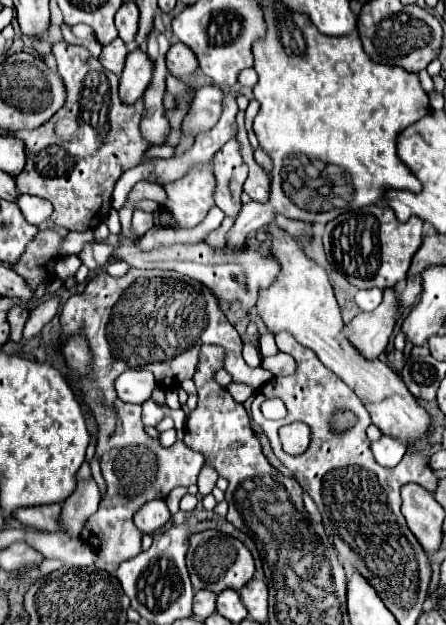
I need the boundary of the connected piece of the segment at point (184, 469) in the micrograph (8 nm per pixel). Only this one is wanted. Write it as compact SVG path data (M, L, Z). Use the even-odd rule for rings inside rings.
M128 269L122 277L110 277L108 273L96 273L84 293L72 295L62 305L62 333L72 335L84 331L94 355L94 371L88 385L88 403L94 409L100 423L100 437L96 445L96 457L106 479L106 497L82 531L82 539L100 557L96 567L104 571L116 571L122 561L128 561L140 553L142 533L132 523L132 515L152 499L166 499L166 495L178 485L192 485L204 467L204 455L188 449L182 441L172 447L160 447L158 439L146 435L140 411L136 405L124 403L114 391L114 381L128 369L144 367L153 373L156 383L171 388L182 379L194 375L198 365L200 345L222 345L226 349L224 369L238 383L260 389L272 373L266 369L252 369L242 359L242 339L236 327L224 317L216 297L198 281L178 277L172 271L144 271Z

